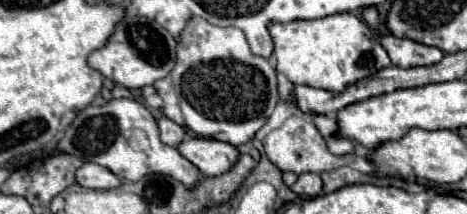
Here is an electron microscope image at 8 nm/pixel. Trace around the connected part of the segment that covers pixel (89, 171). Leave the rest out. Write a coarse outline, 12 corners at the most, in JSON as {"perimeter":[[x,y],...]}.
{"perimeter":[[84,163],[76,183],[88,189],[114,189],[124,181],[98,163]]}

